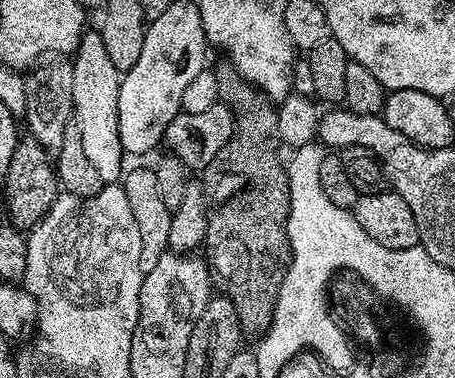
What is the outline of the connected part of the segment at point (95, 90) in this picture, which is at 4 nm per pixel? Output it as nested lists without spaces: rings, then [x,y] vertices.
[[[83,31],[78,51],[73,53],[72,63],[72,102],[74,103],[73,127],[80,133],[80,142],[84,142],[84,154],[88,162],[97,170],[103,185],[118,184],[123,179],[122,143],[120,142],[120,86],[122,76],[112,66],[112,58],[108,58],[108,49],[104,46],[101,31]]]

